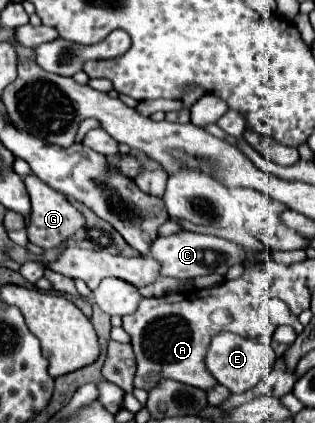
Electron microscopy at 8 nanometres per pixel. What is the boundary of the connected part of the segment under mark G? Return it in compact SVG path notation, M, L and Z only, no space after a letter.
M32 174L24 178L24 184L26 184L26 190L28 190L28 196L30 196L30 204L32 204L32 210L30 210L30 216L28 216L28 224L26 224L26 230L28 230L28 240L40 248L54 248L58 246L62 240L70 238L78 228L84 226L84 218L82 214L66 200L64 194L52 190L50 186L46 186L44 182L40 182L38 178L34 178Z

